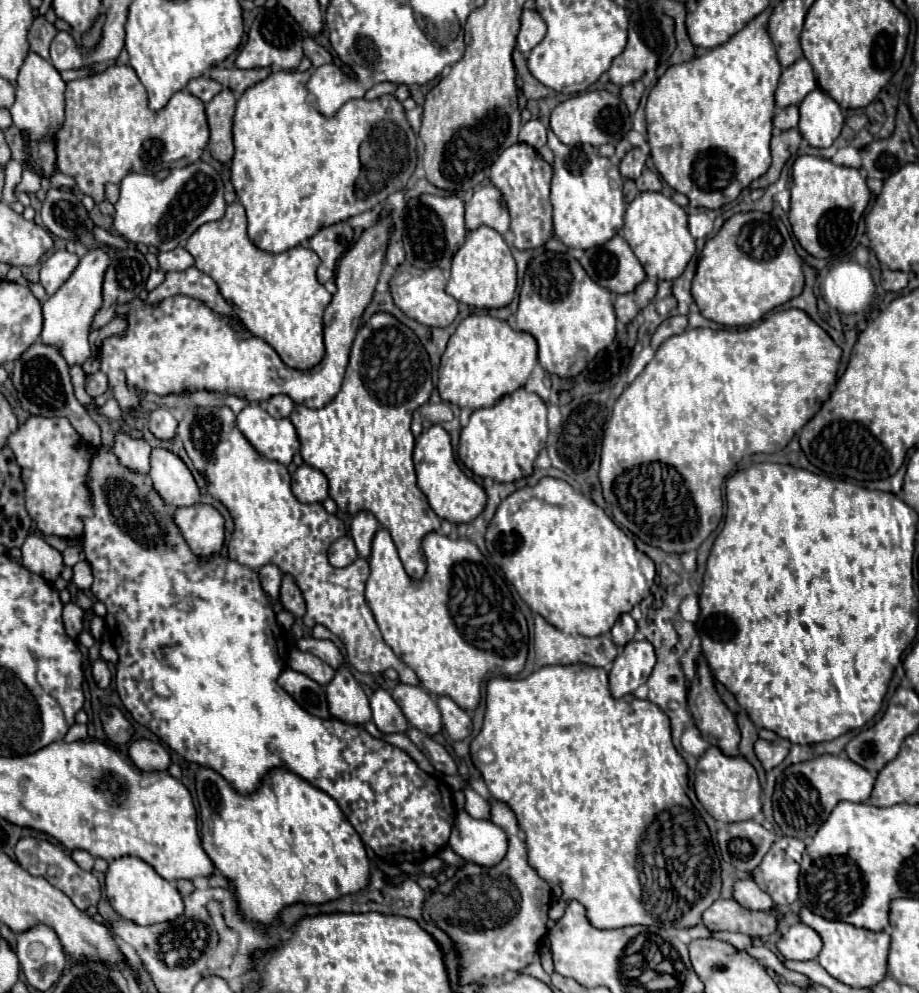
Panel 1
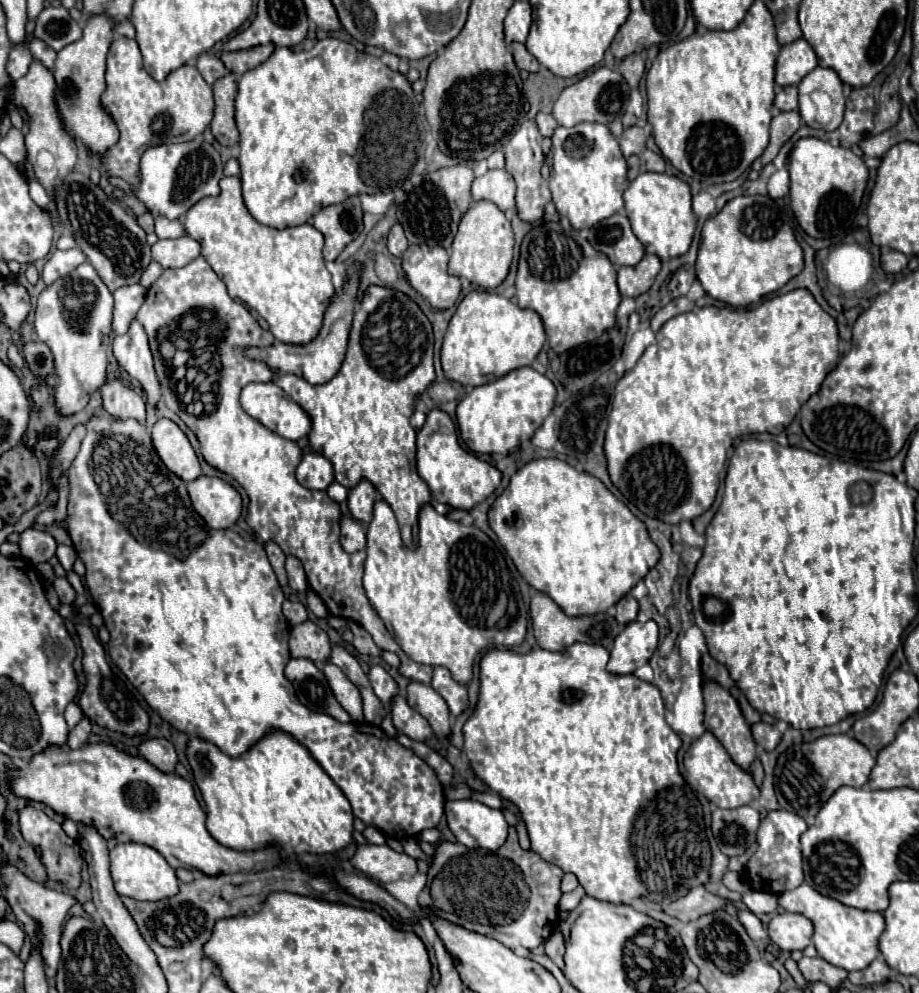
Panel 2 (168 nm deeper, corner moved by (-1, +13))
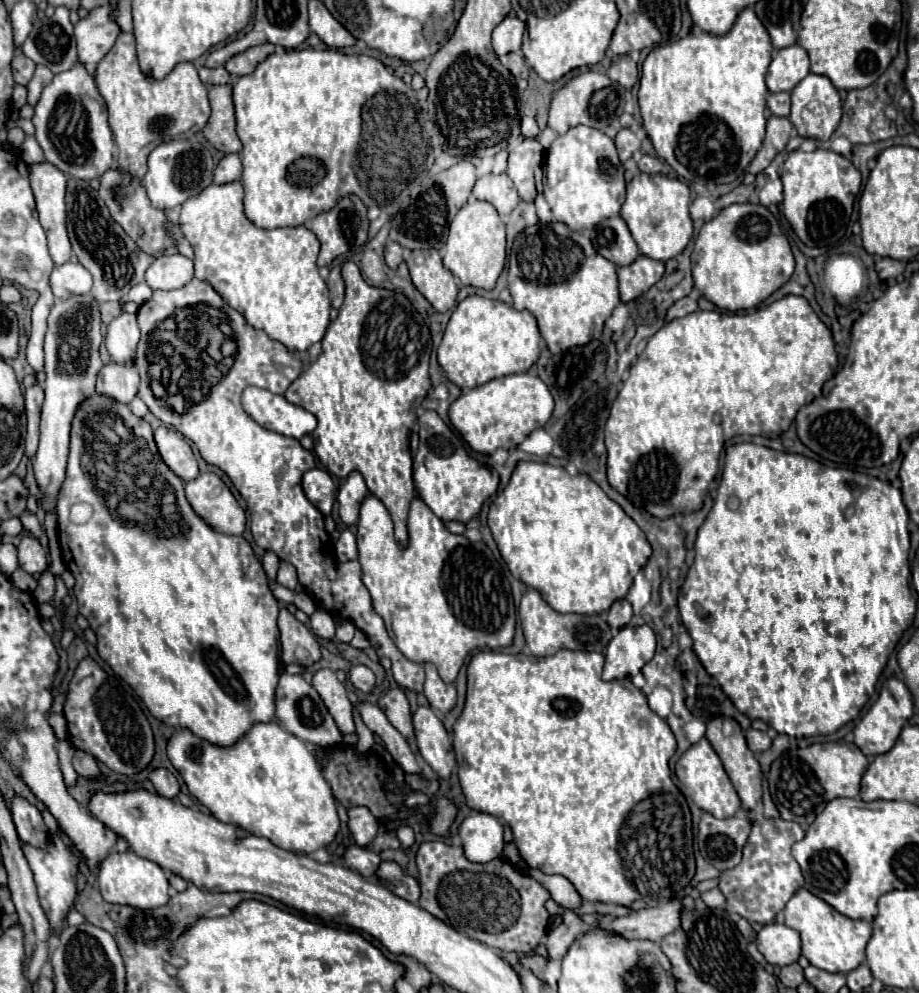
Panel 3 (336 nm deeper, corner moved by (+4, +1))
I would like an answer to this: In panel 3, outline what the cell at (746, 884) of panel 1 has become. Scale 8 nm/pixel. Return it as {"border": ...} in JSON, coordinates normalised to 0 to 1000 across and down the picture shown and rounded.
{"border":[[[872,893],[852,915],[854,932],[865,936],[872,942],[872,960],[880,966],[882,972],[902,978],[902,980],[924,980],[928,974],[935,974],[941,968],[941,954],[948,944],[948,930],[937,925],[924,925],[902,913],[896,905],[880,899]]]}

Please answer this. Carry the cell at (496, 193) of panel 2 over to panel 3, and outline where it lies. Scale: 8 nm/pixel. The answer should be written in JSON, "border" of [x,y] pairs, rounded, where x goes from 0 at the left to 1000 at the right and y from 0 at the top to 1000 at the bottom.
{"border":[[[550,174],[521,178],[517,188],[515,188],[515,196],[519,200],[523,200],[523,202],[532,202],[541,210],[541,215],[545,219],[554,217],[565,204],[563,190],[560,190],[558,182]]]}

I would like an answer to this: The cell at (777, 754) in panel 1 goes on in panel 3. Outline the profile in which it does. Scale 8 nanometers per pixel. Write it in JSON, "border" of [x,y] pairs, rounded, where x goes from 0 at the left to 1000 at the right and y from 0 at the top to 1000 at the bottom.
{"border":[[[813,734],[811,736],[811,742],[813,742],[813,750],[817,756],[822,758],[828,758],[832,754],[839,752],[839,744],[832,736],[824,736],[824,734]]]}

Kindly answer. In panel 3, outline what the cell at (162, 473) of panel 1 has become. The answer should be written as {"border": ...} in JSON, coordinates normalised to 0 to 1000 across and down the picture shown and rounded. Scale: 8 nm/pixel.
{"border":[[[184,430],[169,432],[169,446],[173,450],[173,456],[175,456],[177,464],[199,484],[208,484],[217,478],[214,462],[210,458],[208,450],[193,434],[188,434]]]}

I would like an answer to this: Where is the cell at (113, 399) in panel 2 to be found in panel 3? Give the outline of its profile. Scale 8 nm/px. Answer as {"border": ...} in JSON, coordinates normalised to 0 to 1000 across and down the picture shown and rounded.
{"border":[[[119,364],[110,370],[106,378],[106,396],[116,398],[125,404],[140,406],[151,392],[151,374],[147,366],[134,368],[127,364]]]}

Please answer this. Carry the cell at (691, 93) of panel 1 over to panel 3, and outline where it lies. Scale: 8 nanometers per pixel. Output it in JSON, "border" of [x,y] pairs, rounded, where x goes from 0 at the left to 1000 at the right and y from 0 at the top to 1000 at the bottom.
{"border":[[[811,7],[811,11],[806,11],[800,25],[789,35],[750,33],[734,43],[715,45],[704,55],[695,82],[700,128],[711,142],[715,156],[724,160],[741,180],[748,184],[756,184],[758,180],[795,184],[815,168],[832,136],[834,102],[837,96],[832,74],[839,63],[839,51],[841,45],[835,29],[824,19],[822,11]]]}

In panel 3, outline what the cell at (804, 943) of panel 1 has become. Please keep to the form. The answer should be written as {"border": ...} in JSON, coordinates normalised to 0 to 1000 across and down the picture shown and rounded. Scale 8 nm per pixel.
{"border":[[[835,930],[824,940],[824,956],[832,964],[837,972],[861,972],[872,962],[872,946],[869,940],[850,930]]]}

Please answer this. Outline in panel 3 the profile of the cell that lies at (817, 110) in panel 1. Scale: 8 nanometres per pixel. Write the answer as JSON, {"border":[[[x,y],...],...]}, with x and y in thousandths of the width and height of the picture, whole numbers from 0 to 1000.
{"border":[[[880,74],[874,82],[869,82],[865,86],[865,90],[861,92],[861,116],[859,116],[859,120],[867,128],[867,134],[872,138],[878,138],[872,114],[882,102],[891,102],[902,112],[902,118],[896,124],[896,142],[898,142],[913,126],[913,120],[917,114],[913,92],[906,88],[906,84],[898,76],[889,76],[889,74]]]}

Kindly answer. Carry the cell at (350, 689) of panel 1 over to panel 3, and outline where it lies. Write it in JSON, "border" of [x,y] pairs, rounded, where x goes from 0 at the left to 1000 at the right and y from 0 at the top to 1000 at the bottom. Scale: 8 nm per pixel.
{"border":[[[347,674],[341,680],[338,690],[345,694],[345,698],[349,700],[354,712],[358,714],[360,722],[365,724],[367,732],[371,738],[384,738],[386,730],[384,730],[384,720],[382,720],[382,708],[375,696],[375,690],[367,684],[365,676],[360,674]]]}

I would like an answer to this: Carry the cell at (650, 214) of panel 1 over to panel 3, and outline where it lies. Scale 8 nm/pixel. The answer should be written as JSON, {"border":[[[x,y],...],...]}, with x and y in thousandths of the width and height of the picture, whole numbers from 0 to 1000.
{"border":[[[695,174],[682,184],[682,200],[676,208],[676,219],[680,221],[700,257],[715,263],[726,263],[739,257],[754,239],[750,204],[752,204],[752,192],[743,182],[717,174],[715,176]]]}

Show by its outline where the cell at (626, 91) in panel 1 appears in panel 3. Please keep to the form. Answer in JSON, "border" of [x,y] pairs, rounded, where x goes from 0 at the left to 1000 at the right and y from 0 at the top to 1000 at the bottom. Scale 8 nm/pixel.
{"border":[[[678,55],[674,57],[663,69],[661,69],[661,76],[663,80],[676,84],[678,88],[687,90],[689,84],[695,80],[695,72],[693,72],[693,63],[684,57],[684,55]]]}

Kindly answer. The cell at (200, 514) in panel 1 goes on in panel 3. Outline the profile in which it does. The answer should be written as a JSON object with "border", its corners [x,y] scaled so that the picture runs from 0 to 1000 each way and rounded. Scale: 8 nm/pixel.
{"border":[[[227,474],[203,484],[201,498],[212,517],[232,533],[247,539],[262,539],[267,535],[267,515],[238,478]]]}

